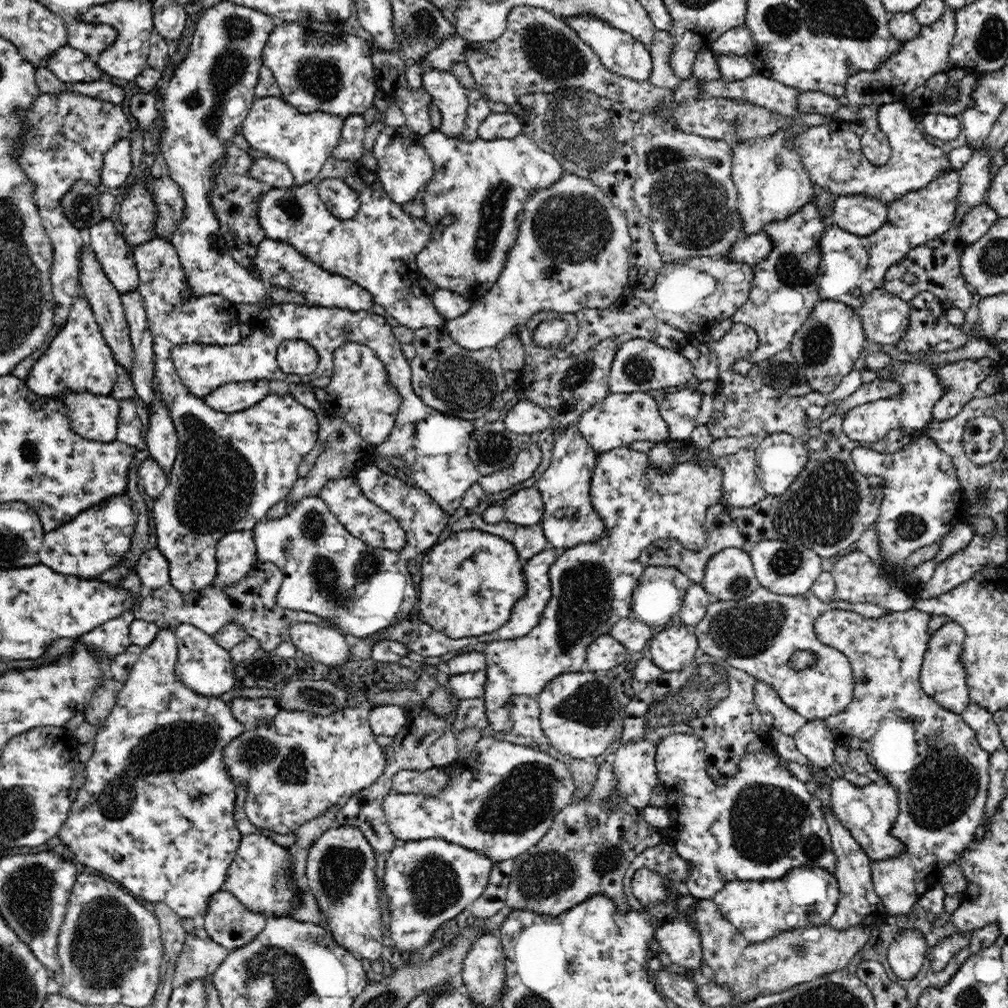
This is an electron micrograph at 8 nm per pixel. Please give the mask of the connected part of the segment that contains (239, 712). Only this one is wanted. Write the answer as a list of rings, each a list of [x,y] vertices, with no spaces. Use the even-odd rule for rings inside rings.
[[[274,696],[257,699],[233,698],[229,706],[234,719],[248,728],[254,727],[266,719],[272,721],[281,710],[278,699]]]

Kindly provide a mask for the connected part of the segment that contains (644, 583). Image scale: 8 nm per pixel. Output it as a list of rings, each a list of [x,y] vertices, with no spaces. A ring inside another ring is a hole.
[[[647,566],[644,567],[644,572],[639,578],[638,584],[635,586],[632,598],[631,598],[631,610],[632,616],[638,619],[640,622],[644,622],[648,625],[666,625],[672,616],[679,614],[680,607],[682,606],[683,598],[688,586],[692,581],[686,576],[686,574],[680,572],[676,567],[665,566]]]

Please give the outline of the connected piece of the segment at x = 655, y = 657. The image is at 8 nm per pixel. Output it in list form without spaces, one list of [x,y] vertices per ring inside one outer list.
[[[672,625],[650,639],[652,663],[664,672],[680,671],[700,653],[697,636],[686,625]]]

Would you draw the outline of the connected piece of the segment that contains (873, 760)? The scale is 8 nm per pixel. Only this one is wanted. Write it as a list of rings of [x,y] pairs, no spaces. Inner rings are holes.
[[[913,606],[910,610],[890,612],[886,616],[880,618],[864,618],[857,612],[844,611],[844,620],[866,620],[870,619],[870,644],[866,640],[866,634],[852,634],[852,663],[853,678],[855,681],[855,690],[850,701],[850,705],[840,715],[835,715],[825,719],[825,724],[832,730],[839,741],[842,741],[850,749],[862,749],[866,751],[870,764],[876,771],[883,775],[888,783],[898,792],[899,798],[899,813],[893,826],[892,834],[902,841],[903,850],[896,856],[884,858],[871,862],[871,881],[873,882],[876,894],[882,899],[887,916],[900,916],[910,912],[914,903],[936,883],[940,881],[943,873],[943,868],[951,862],[958,861],[958,856],[962,854],[962,850],[970,846],[975,832],[979,831],[979,827],[983,824],[985,818],[985,802],[989,796],[990,785],[990,754],[977,741],[977,735],[974,729],[964,723],[963,716],[954,714],[952,711],[945,710],[940,707],[937,702],[922,691],[920,685],[921,666],[923,664],[924,654],[927,652],[928,642],[933,635],[928,632],[928,622],[931,616],[926,612],[918,610]]]

